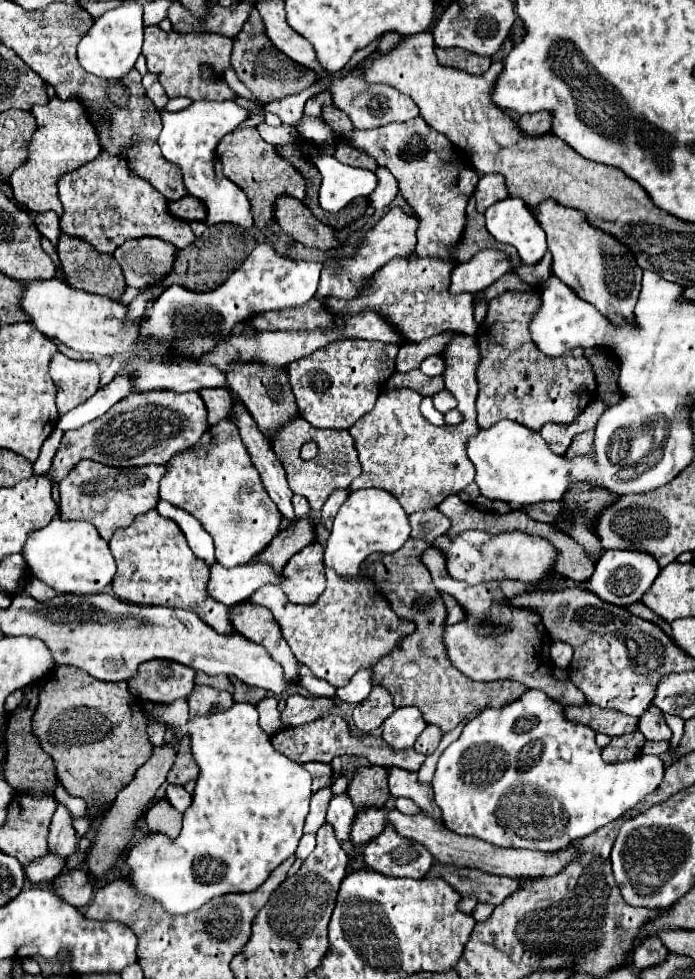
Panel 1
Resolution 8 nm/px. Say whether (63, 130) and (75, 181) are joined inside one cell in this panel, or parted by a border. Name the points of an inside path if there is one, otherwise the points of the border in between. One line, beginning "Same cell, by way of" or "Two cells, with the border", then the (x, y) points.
Two cells, with the border (59, 217), (62, 217), (63, 214), (63, 206), (58, 192), (62, 176), (81, 168), (84, 164), (89, 164), (101, 154), (101, 151)

